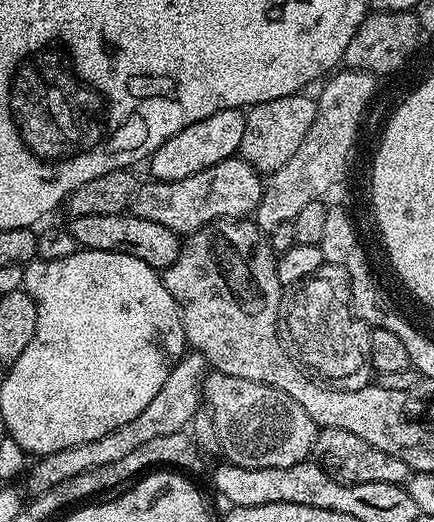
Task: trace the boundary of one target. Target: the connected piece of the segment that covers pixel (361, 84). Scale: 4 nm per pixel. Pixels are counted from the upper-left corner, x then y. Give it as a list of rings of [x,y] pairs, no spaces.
[[[345,70],[329,75],[323,81],[323,103],[316,107],[316,117],[302,140],[302,146],[294,150],[294,158],[282,166],[282,170],[271,173],[264,180],[264,193],[254,213],[254,223],[265,234],[272,234],[275,228],[291,225],[292,220],[310,202],[328,196],[328,189],[337,181],[344,166],[344,152],[351,144],[356,116],[360,115],[364,100],[372,90],[372,80],[360,73]]]

